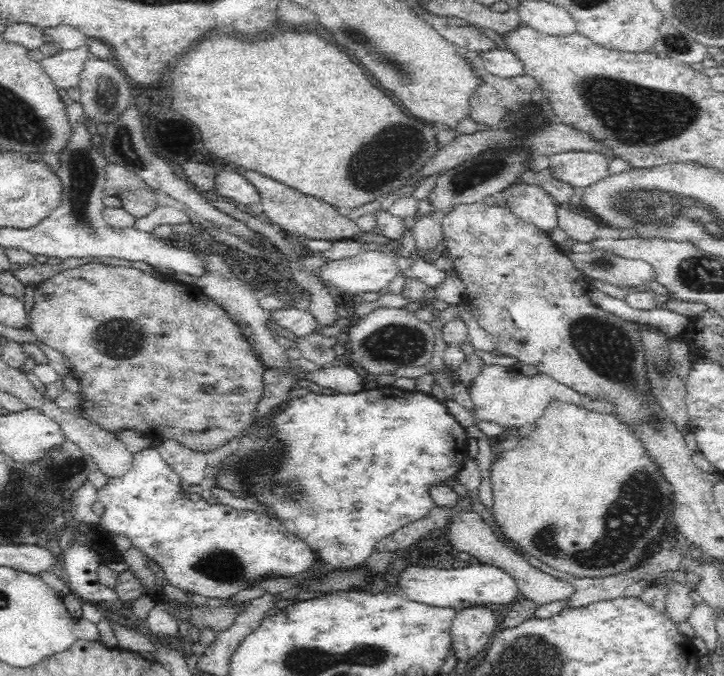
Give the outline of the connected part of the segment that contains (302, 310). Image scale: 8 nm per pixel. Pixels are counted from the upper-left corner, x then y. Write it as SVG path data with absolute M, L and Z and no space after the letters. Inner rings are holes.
M304 306L276 309L272 312L270 320L275 320L282 328L287 328L298 336L316 333L321 324L318 319Z

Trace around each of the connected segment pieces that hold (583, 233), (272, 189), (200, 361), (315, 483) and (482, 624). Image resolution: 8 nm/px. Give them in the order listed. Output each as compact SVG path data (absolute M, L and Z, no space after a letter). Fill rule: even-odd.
M560 205L558 214L558 227L566 232L568 237L577 242L598 243L599 224L592 218L576 212L573 205Z
M236 167L238 172L243 172L246 178L259 190L264 213L276 227L292 237L305 237L306 239L341 241L351 239L360 235L362 230L358 227L356 220L348 215L348 210L342 210L317 196L304 194L284 182L270 178L250 169Z
M98 262L87 263L77 268L63 270L34 287L34 304L24 316L24 326L36 336L40 344L46 344L58 350L68 362L70 373L78 379L80 392L78 404L69 412L80 416L91 426L96 426L106 434L115 436L122 430L138 432L152 443L164 440L178 441L182 446L199 453L218 450L226 442L241 436L252 425L258 404L264 396L265 372L267 364L258 356L257 350L250 344L243 328L214 299L204 294L196 285L176 281L172 278L156 277L134 267L113 266Z
M394 386L376 387L374 390L360 390L356 393L343 394L339 393L332 396L321 394L318 390L306 394L306 396L295 398L289 402L288 408L282 414L276 415L276 427L289 448L291 448L290 460L274 472L276 476L266 476L263 481L250 489L250 492L256 492L256 498L259 503L267 505L270 516L278 519L282 525L288 528L289 532L304 540L310 549L320 554L322 563L325 563L331 572L348 573L348 575L357 575L364 570L366 558L368 558L376 544L383 538L392 535L400 528L408 526L410 522L422 520L428 512L435 506L430 491L437 486L444 485L446 480L455 479L461 471L462 465L469 459L468 453L468 436L466 428L450 415L448 407L444 402L439 402L431 395L422 394L417 391L408 392L400 390Z
M472 604L460 609L451 626L451 644L458 659L478 656L496 628L492 604Z

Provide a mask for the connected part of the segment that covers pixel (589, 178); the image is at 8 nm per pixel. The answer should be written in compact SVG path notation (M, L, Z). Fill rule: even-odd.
M563 152L549 157L554 174L578 191L608 178L610 158L597 152Z

